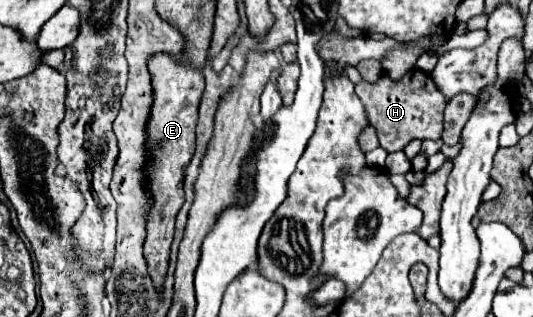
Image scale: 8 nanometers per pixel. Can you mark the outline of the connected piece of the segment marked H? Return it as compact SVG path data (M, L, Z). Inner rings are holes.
M411 71L401 81L391 81L387 75L371 85L361 81L355 85L359 99L367 111L369 123L377 129L377 137L381 147L387 153L401 151L413 139L439 139L443 133L443 111L445 111L445 97L443 93L431 83L431 75L423 71Z

